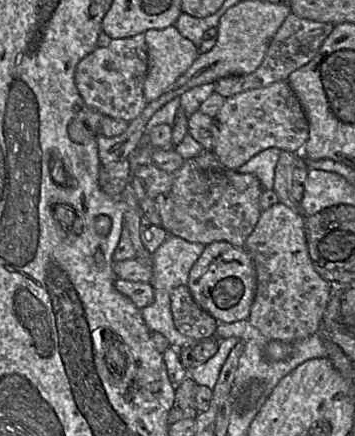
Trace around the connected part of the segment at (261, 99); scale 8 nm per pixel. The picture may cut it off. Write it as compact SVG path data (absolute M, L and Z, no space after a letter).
M287 81L250 89L232 97L212 118L212 152L222 168L236 170L256 154L268 149L299 153L309 136L309 125L302 105Z

